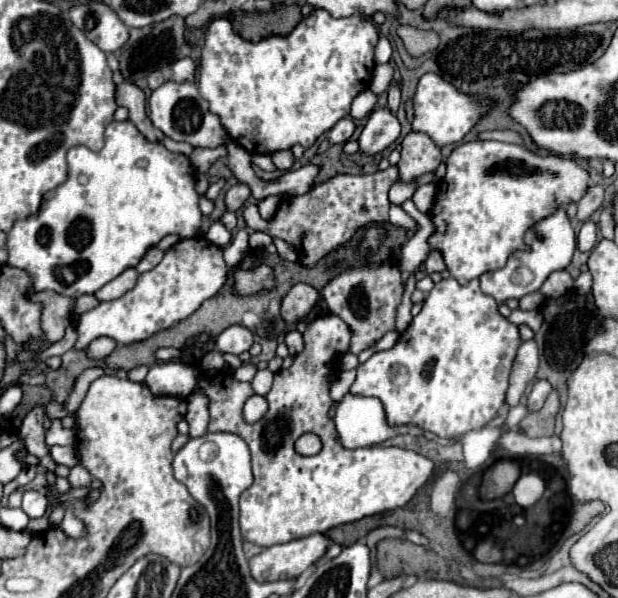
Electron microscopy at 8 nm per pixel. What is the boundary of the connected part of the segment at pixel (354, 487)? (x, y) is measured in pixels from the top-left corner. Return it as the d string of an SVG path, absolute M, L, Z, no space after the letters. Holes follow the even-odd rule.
M323 315L323 317L317 317L315 321L309 321L303 333L305 349L299 355L295 355L291 369L281 369L275 373L275 381L269 391L269 411L261 421L253 425L245 423L243 413L241 413L243 403L253 395L253 389L249 383L235 381L231 379L231 375L223 375L223 373L207 377L199 383L201 389L209 395L211 421L209 421L207 431L229 431L229 433L241 435L251 449L255 481L249 489L241 493L241 499L239 499L239 505L241 505L239 523L241 523L241 535L245 541L251 541L261 547L271 547L277 543L287 543L291 539L307 537L311 533L325 533L335 525L359 521L369 515L403 507L413 499L417 489L421 489L425 481L433 477L435 463L409 449L377 445L377 447L363 447L363 449L349 451L341 447L333 421L329 419L329 409L333 401L329 397L327 375L331 373L331 365L337 363L339 355L347 353L349 337L351 337L351 331L347 323L337 315ZM303 433L319 435L323 441L323 451L317 453L315 457L299 455L295 451L295 441Z

